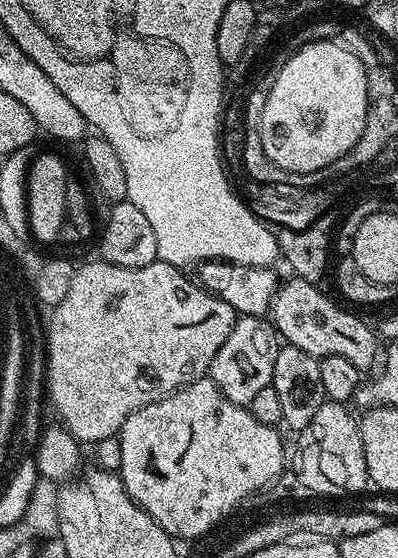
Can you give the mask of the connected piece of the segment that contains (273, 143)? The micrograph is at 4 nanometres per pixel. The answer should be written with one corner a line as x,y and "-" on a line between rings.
339,40
335,41
311,41
309,45
301,45
284,61
284,66
276,73
272,85
267,86
268,98
263,101
260,114
260,133
262,144
268,158
278,167
282,167
291,173
317,173
320,169
325,169
330,163
334,163
339,157
344,157
354,147
354,143
358,143
358,139
362,135
362,131
366,127
366,117
368,115
368,69
358,59
358,55
354,55
341,45

